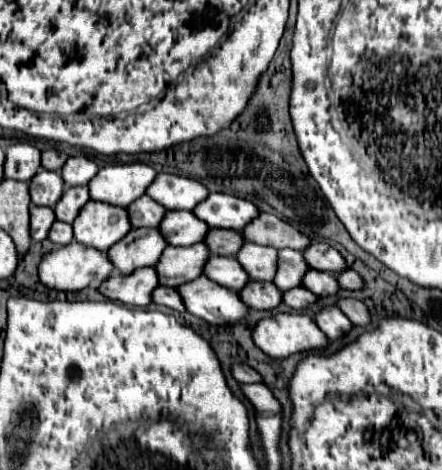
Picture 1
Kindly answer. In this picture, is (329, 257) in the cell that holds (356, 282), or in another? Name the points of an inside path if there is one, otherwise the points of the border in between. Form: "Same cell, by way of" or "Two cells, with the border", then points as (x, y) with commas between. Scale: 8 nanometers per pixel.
Two cells, with the border (335, 275), (338, 275), (340, 272), (343, 272), (347, 269)

